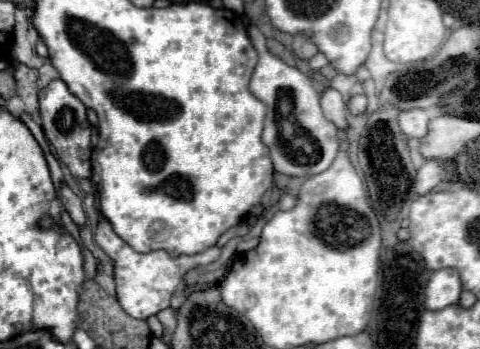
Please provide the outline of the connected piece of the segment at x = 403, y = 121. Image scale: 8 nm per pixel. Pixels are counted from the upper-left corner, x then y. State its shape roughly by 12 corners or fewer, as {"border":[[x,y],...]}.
{"border":[[422,108],[398,114],[398,124],[408,138],[422,138],[430,114]]}

